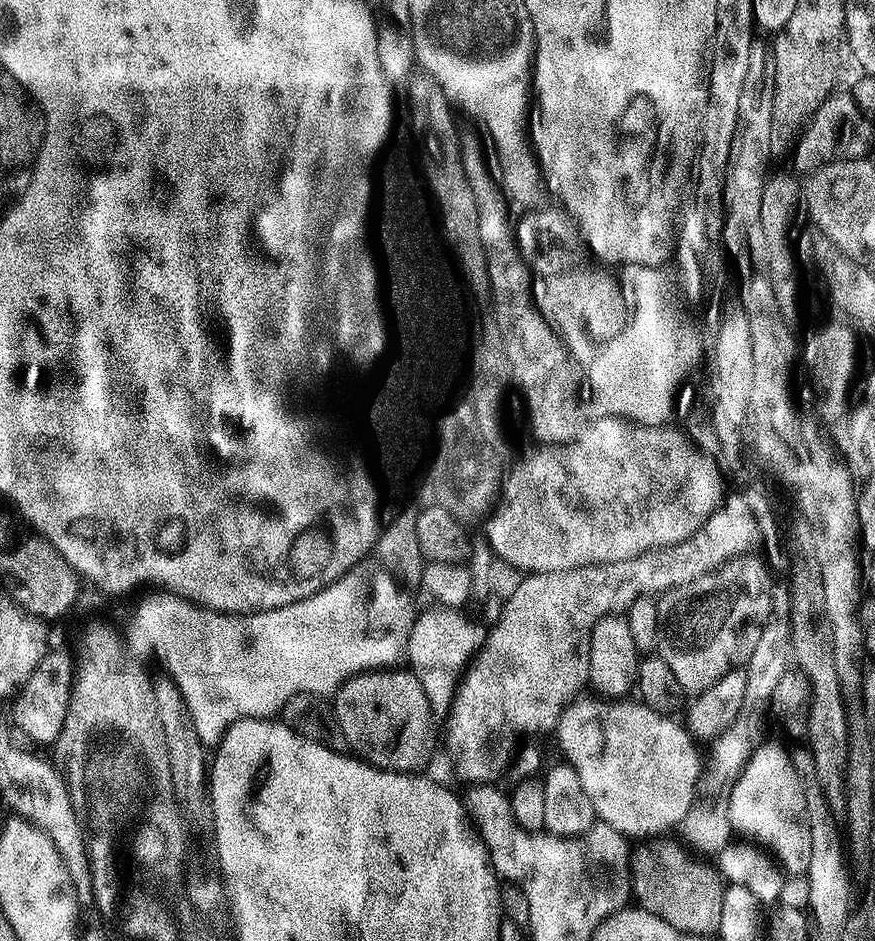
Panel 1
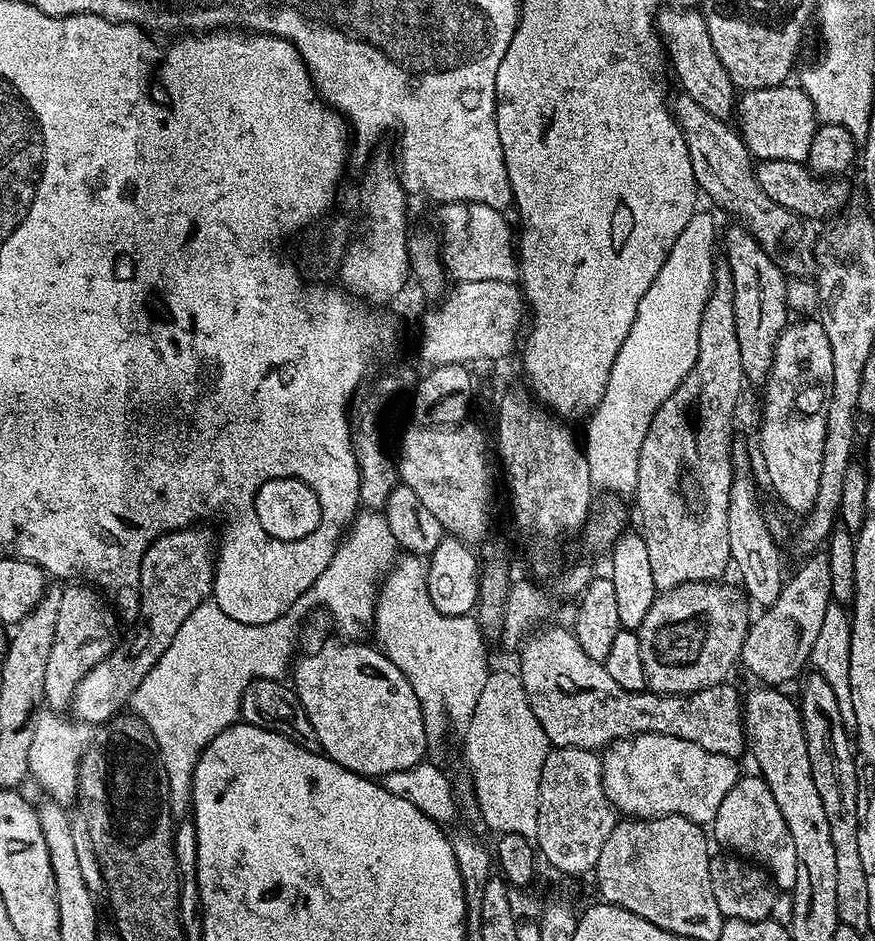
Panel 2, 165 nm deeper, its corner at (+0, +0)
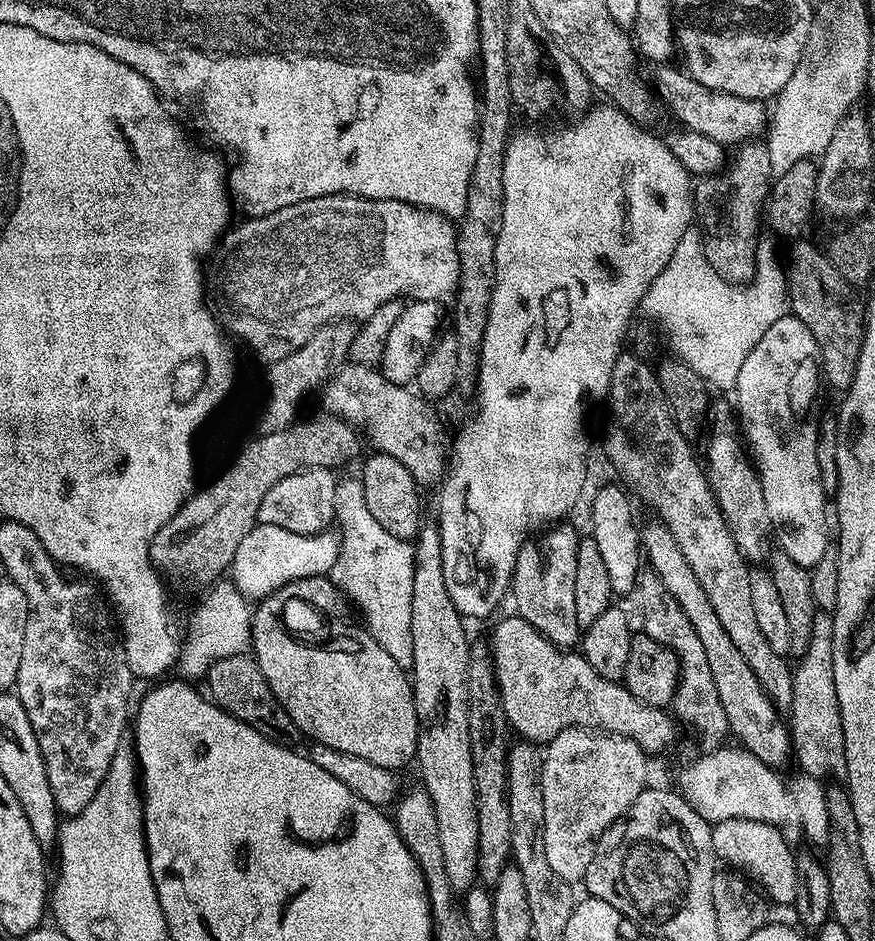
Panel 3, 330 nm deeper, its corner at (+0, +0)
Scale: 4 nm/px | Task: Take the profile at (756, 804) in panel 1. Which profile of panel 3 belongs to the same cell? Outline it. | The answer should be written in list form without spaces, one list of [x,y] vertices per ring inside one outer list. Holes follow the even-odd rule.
[[[723,820],[715,825],[712,830],[712,848],[716,851],[717,861],[724,860],[729,869],[743,874],[772,904],[795,904],[796,891],[798,890],[798,874],[796,873],[797,853],[791,852],[789,841],[775,828],[766,822],[753,820]]]

